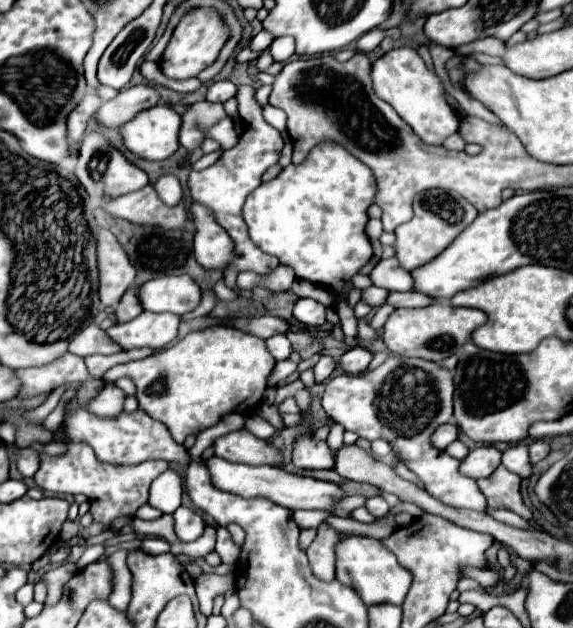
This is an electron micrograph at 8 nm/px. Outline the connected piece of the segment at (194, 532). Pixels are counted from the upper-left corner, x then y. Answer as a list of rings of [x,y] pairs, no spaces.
[[[180,505],[172,513],[172,517],[174,517],[174,531],[182,541],[196,541],[204,533],[206,525],[196,511]]]

